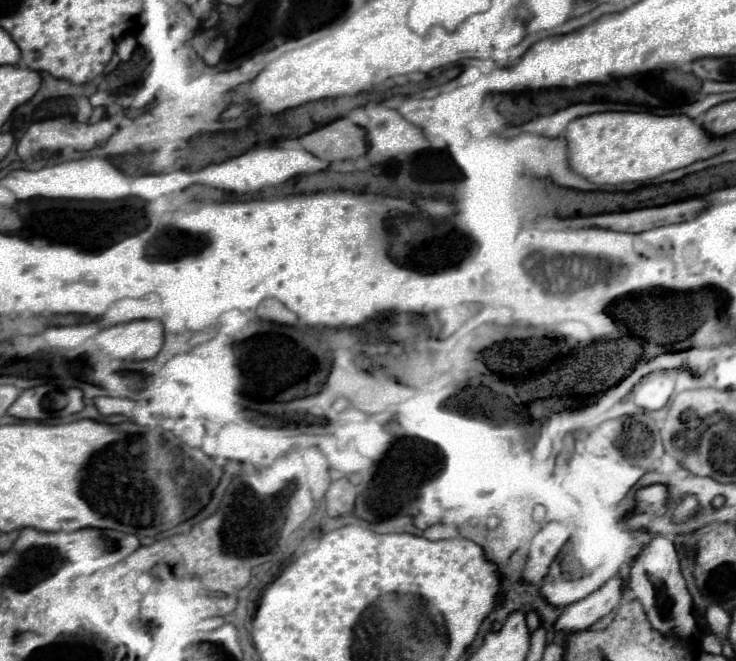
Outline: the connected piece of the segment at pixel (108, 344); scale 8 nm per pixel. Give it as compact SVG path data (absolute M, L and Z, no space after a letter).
M144 318L104 328L96 342L102 354L118 360L154 358L164 342L164 326L160 320Z

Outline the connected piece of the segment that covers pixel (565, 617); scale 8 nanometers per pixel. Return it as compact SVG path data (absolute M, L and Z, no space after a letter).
M614 576L610 578L602 588L592 592L590 596L568 604L564 610L560 610L560 618L556 622L556 630L566 630L566 632L580 632L592 626L596 620L604 618L610 614L624 592L624 578Z

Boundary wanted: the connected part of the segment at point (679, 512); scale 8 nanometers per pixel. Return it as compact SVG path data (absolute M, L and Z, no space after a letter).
M688 496L688 498L684 498L682 504L674 510L674 520L676 520L676 522L684 522L684 520L686 520L688 516L692 516L696 510L698 510L698 502L696 502L696 498Z

